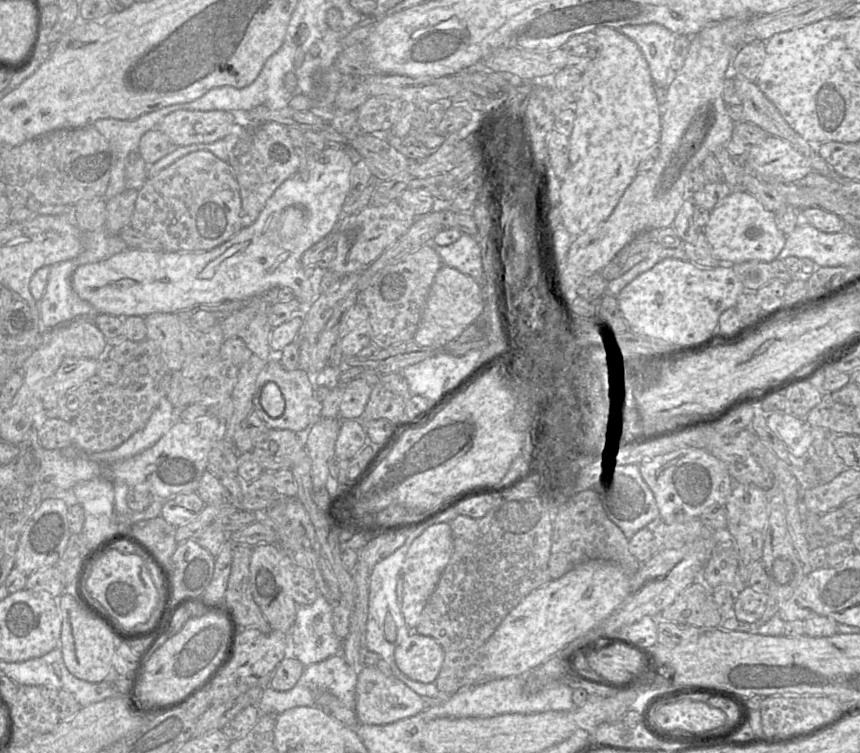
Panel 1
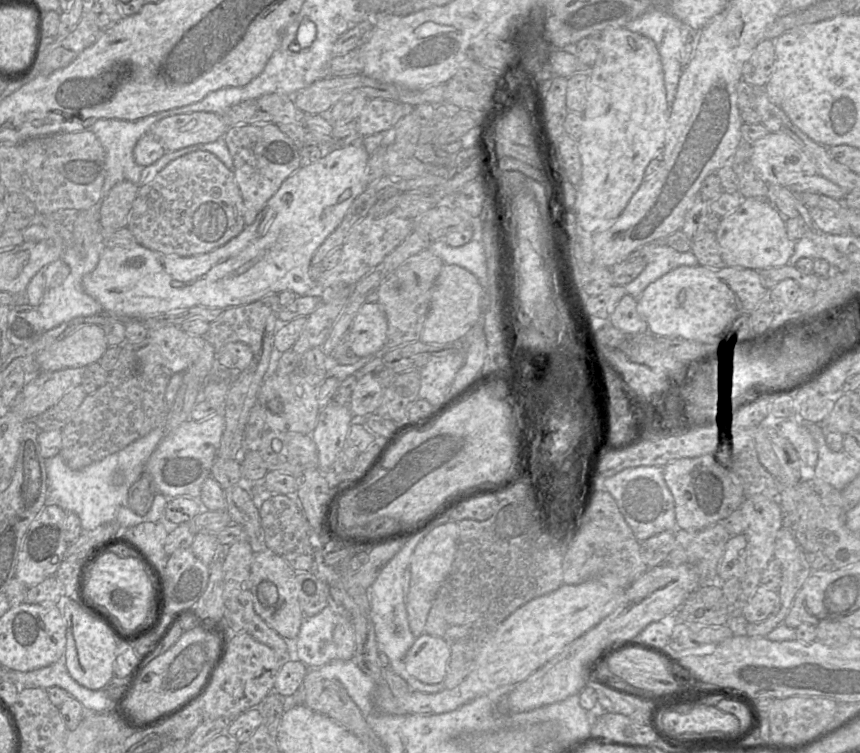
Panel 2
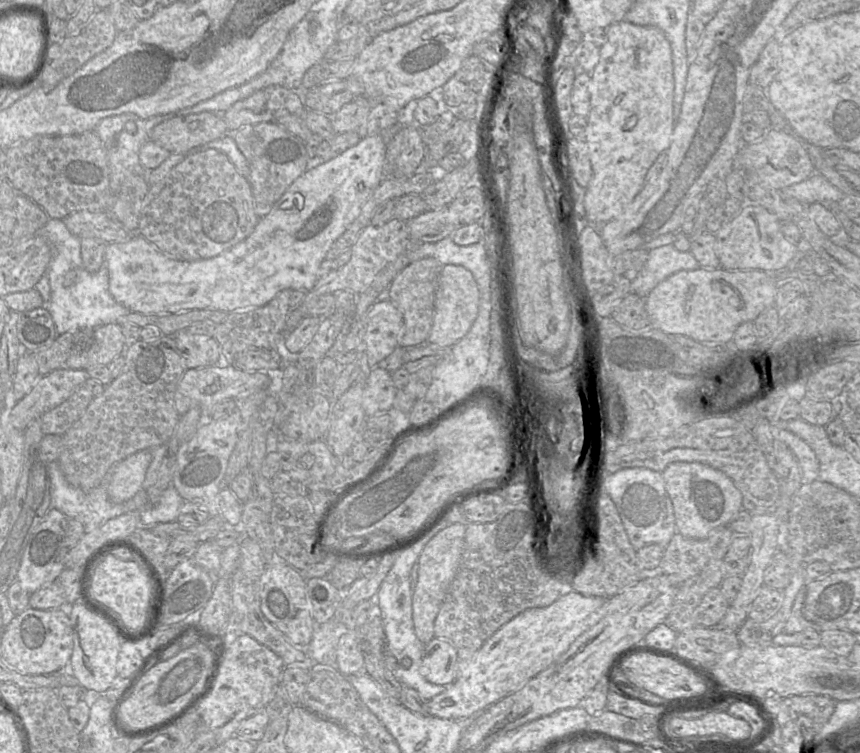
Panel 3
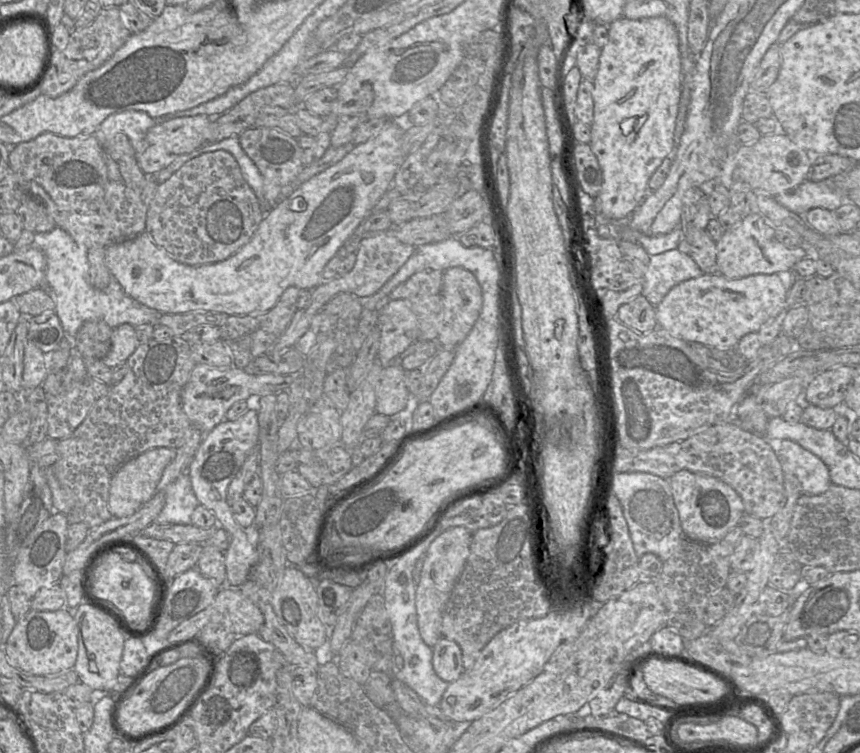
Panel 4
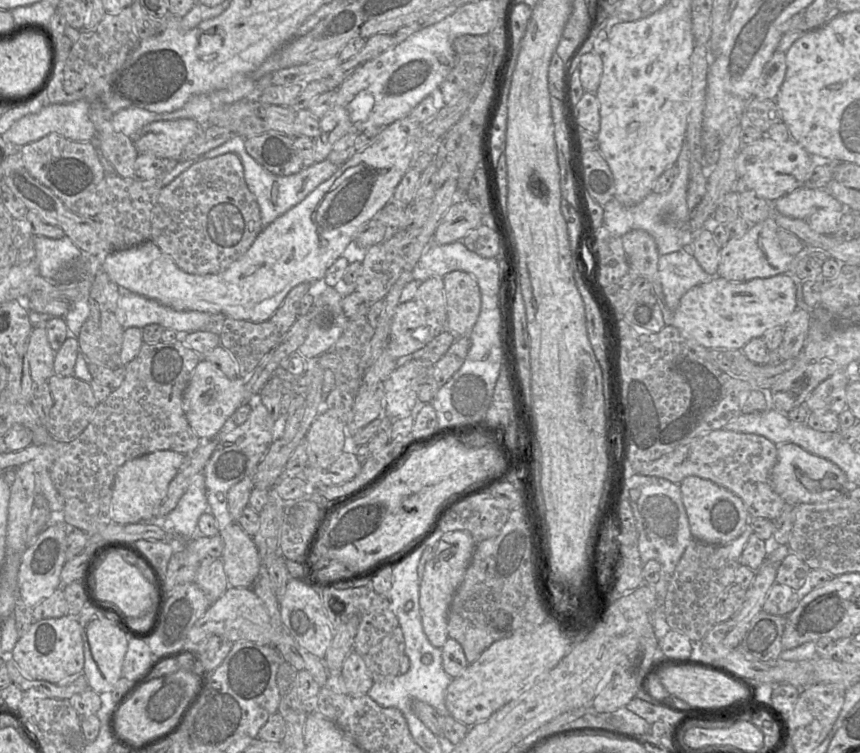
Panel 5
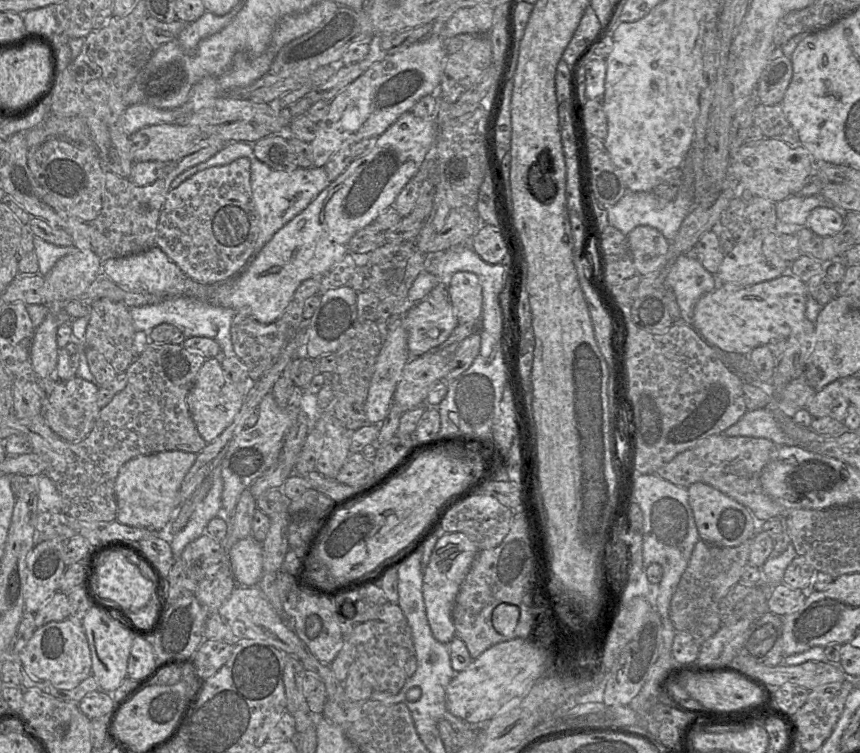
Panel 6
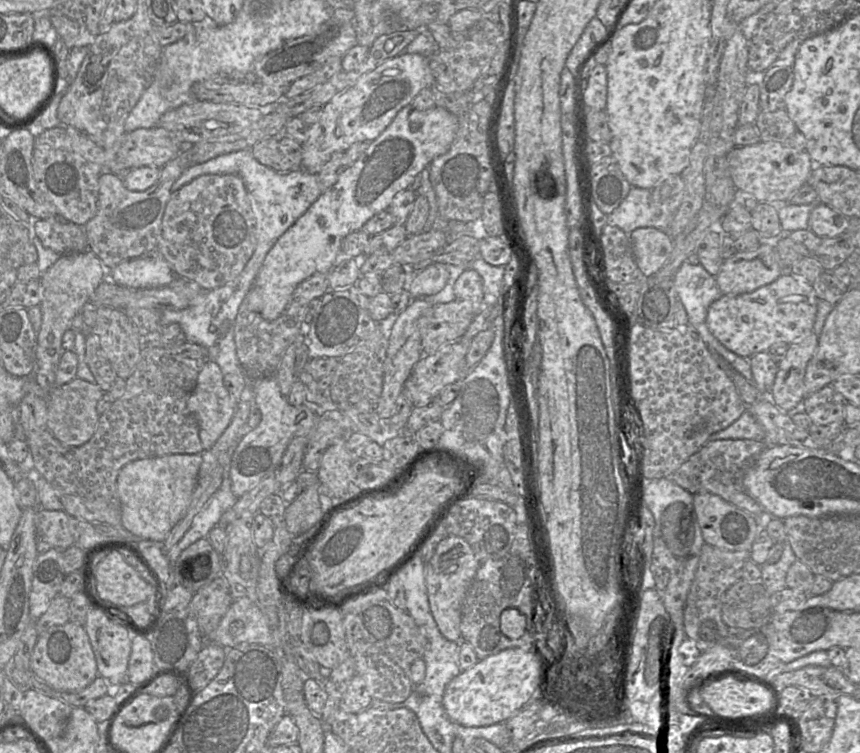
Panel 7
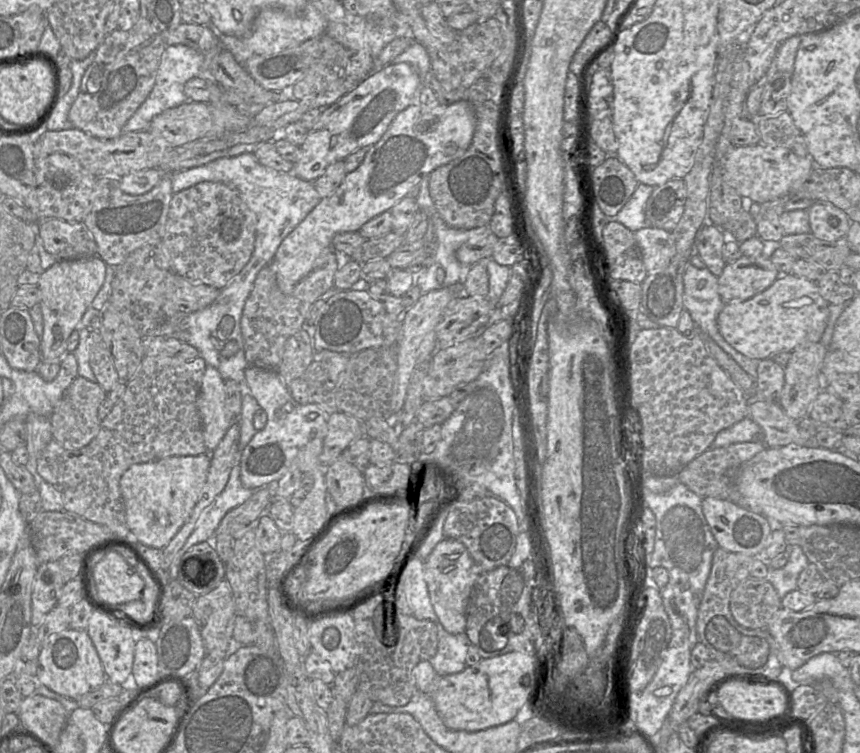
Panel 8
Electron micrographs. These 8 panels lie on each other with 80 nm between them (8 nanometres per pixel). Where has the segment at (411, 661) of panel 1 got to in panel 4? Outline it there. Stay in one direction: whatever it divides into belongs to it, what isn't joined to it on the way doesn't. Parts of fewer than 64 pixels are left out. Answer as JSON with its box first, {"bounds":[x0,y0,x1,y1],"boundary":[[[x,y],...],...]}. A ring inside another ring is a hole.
{"bounds":[432,637,464,683],"boundary":[[[441,637],[432,652],[433,669],[443,681],[452,683],[464,673],[462,651],[456,642]]]}

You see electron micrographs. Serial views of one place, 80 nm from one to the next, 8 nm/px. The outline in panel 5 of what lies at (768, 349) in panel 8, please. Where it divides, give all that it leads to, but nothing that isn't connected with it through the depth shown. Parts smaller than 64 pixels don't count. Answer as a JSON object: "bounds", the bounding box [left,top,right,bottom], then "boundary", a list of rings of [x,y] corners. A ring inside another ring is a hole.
{"bounds":[672,273,796,350],"boundary":[[[786,273],[745,282],[730,282],[714,276],[709,282],[693,287],[683,295],[672,316],[672,325],[687,339],[692,339],[707,349],[741,350],[751,339],[762,337],[767,330],[784,327],[796,309],[796,285]]]}

